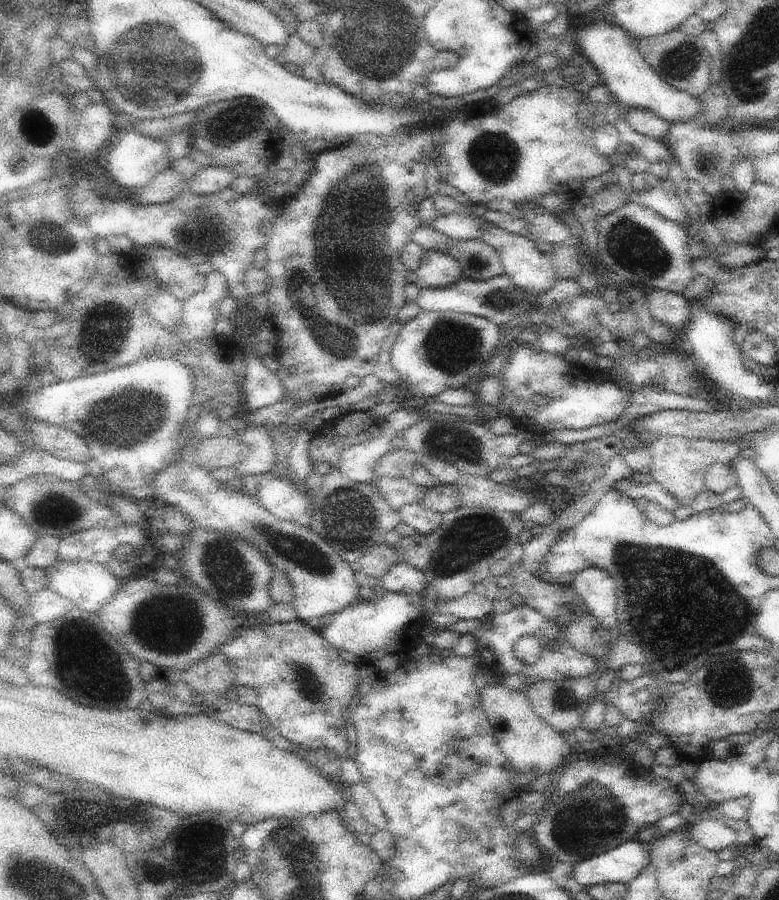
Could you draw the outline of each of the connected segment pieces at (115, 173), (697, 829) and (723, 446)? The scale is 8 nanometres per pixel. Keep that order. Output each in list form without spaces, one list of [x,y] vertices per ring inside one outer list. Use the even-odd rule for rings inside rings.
[[[136,129],[126,132],[120,138],[120,142],[112,148],[112,152],[104,158],[104,170],[106,170],[111,181],[122,186],[122,188],[128,188],[128,190],[142,188],[159,172],[162,172],[162,169],[172,166],[173,163],[168,158],[165,144],[140,134]]]
[[[723,819],[693,820],[689,828],[692,838],[707,850],[717,853],[730,846],[740,847],[737,832]]]
[[[660,435],[649,447],[653,465],[651,475],[654,482],[662,484],[663,488],[672,494],[680,507],[690,507],[705,489],[705,474],[714,463],[731,463],[740,454],[742,445],[736,441],[713,441],[710,439],[686,438],[682,435]]]

